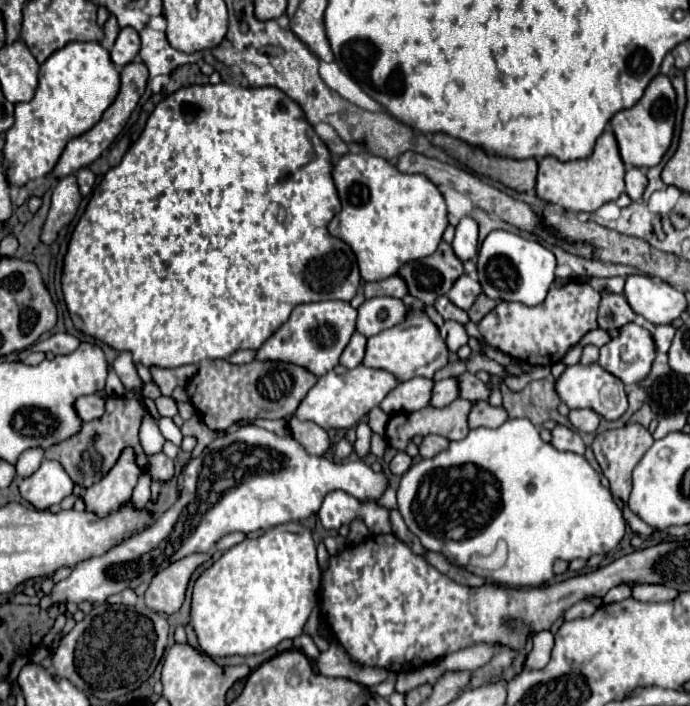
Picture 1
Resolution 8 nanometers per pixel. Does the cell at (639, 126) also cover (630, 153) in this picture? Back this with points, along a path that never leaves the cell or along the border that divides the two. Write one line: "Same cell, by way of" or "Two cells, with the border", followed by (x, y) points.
Same cell, by way of (636, 141)

